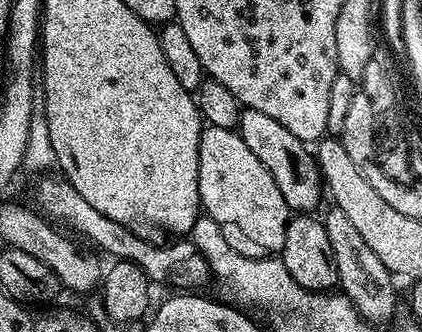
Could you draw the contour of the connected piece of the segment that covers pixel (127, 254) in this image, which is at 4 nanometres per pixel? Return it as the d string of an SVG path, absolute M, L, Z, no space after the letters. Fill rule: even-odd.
M46 174L37 182L39 184L36 208L46 220L57 222L59 225L67 224L71 233L79 232L80 235L87 236L95 245L90 244L99 253L107 252L114 260L130 260L140 266L140 270L144 270L146 277L155 285L167 284L170 290L202 290L205 289L202 287L212 280L204 254L200 254L200 250L189 239L178 238L170 242L174 244L149 244L146 241L149 239L135 229L120 226L120 222L112 222L112 218L104 218L104 214L95 210L85 198L80 198L80 194L76 194L74 187L61 175Z

